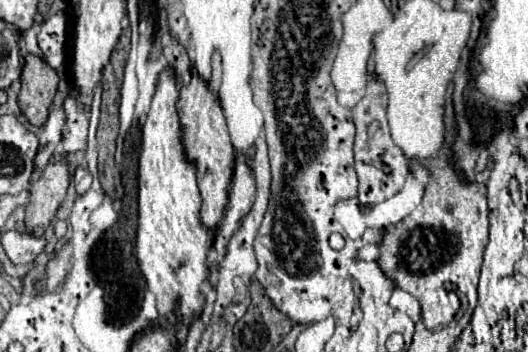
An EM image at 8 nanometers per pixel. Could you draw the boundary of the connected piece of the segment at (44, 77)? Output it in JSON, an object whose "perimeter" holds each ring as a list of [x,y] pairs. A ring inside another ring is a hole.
{"perimeter":[[[26,55],[20,83],[22,89],[18,101],[22,101],[22,113],[32,125],[44,125],[58,87],[56,71],[40,57]]]}

